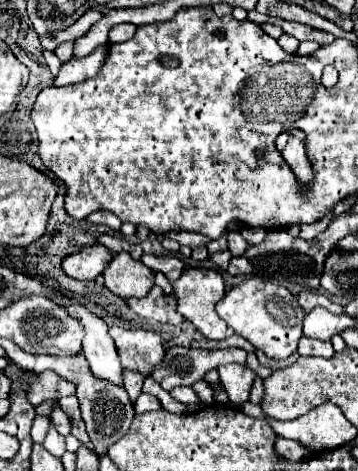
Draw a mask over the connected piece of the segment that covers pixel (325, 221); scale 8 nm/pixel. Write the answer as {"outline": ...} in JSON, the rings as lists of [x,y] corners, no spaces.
{"outline":[[[329,210],[325,217],[317,222],[315,226],[312,224],[302,224],[300,227],[300,233],[299,237],[303,239],[310,239],[310,238],[316,238],[322,231],[327,228],[327,226],[330,224],[330,222],[333,220],[333,212],[332,210]]]}

